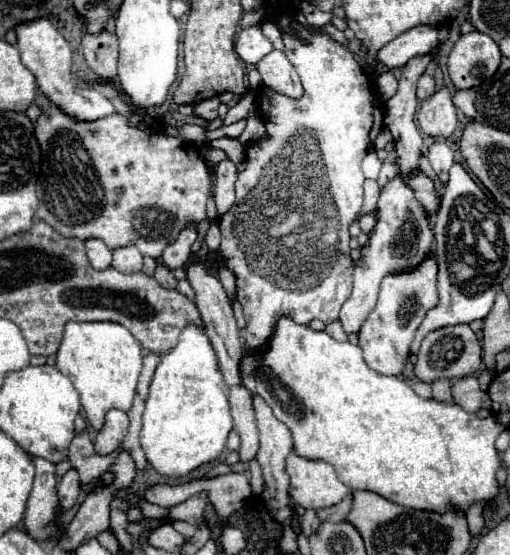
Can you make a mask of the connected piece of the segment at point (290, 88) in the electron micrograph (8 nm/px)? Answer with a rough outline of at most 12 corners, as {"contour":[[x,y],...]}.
{"contour":[[281,50],[257,62],[263,84],[303,96],[299,76]]}

